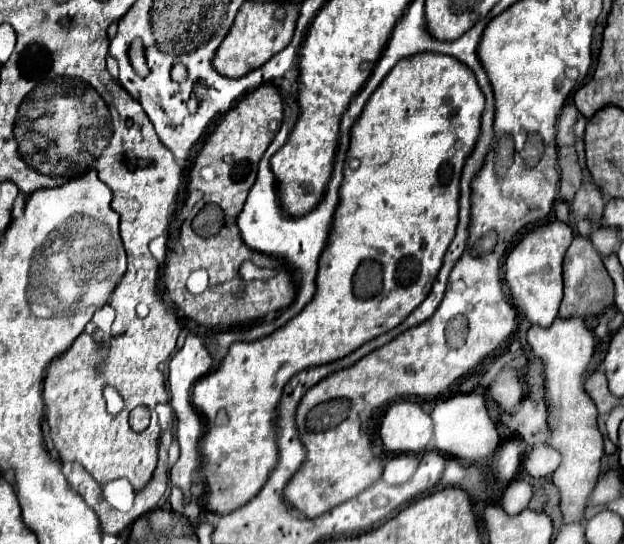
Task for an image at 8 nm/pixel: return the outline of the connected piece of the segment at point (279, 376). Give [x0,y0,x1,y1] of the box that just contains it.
[192,53,484,515]

